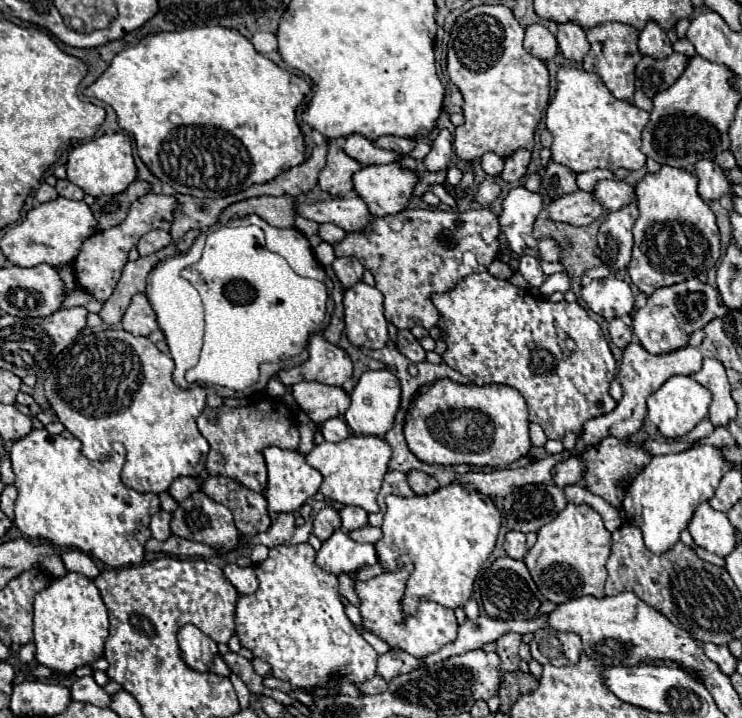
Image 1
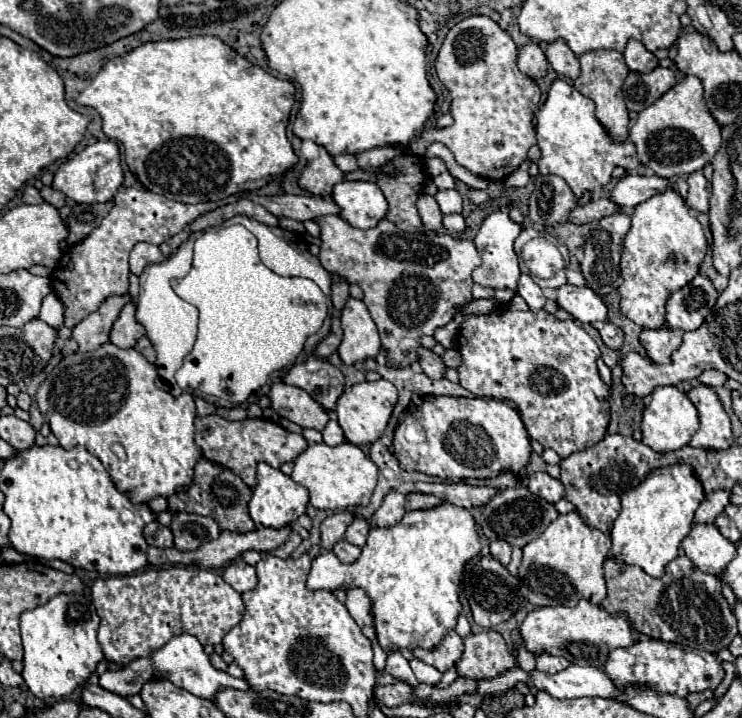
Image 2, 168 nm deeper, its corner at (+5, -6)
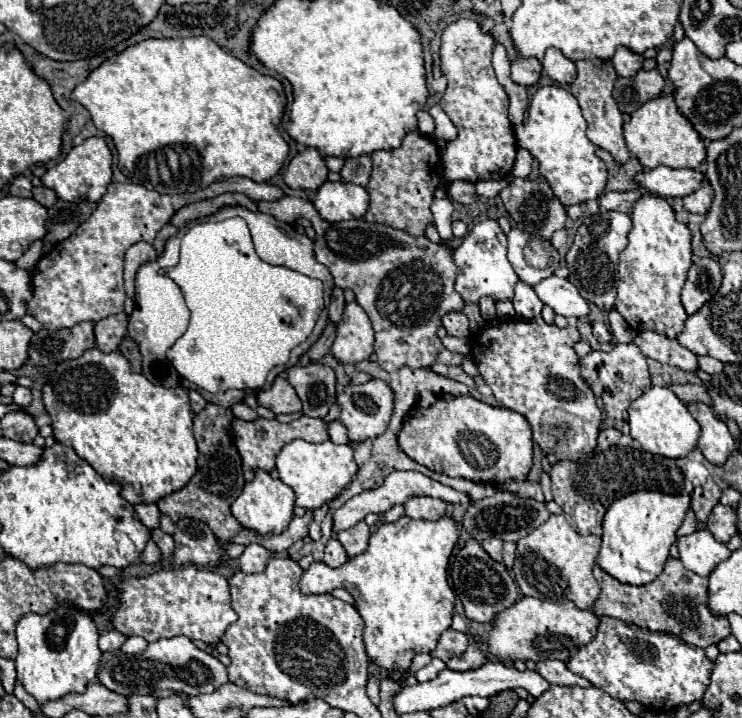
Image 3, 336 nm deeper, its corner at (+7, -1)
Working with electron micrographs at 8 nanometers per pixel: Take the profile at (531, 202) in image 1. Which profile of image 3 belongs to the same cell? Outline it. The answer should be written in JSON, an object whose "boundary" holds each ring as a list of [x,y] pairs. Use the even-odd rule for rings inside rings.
{"boundary":[[[488,218],[476,224],[462,240],[460,248],[454,252],[454,262],[458,266],[456,290],[464,300],[478,302],[480,296],[488,294],[494,300],[512,300],[512,290],[518,282],[518,274],[506,258],[506,234],[496,218]]]}

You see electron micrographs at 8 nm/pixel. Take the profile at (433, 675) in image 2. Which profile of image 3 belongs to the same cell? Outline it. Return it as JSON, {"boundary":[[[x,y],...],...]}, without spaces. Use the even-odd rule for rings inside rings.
{"boundary":[[[432,660],[432,664],[428,664],[428,666],[424,666],[424,668],[420,668],[418,672],[416,672],[416,678],[418,678],[418,682],[428,682],[428,680],[432,680],[432,678],[436,678],[438,676],[438,672],[440,670],[444,670],[446,668],[446,664],[442,662],[442,660]]]}

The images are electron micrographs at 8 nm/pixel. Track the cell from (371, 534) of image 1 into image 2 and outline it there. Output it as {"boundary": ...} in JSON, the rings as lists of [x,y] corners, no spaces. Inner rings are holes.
{"boundary":[[[338,541],[336,545],[334,545],[334,549],[332,549],[332,553],[342,561],[342,563],[352,563],[352,561],[356,561],[358,557],[360,557],[360,549],[358,547],[354,547],[352,543],[348,543],[348,541]]]}

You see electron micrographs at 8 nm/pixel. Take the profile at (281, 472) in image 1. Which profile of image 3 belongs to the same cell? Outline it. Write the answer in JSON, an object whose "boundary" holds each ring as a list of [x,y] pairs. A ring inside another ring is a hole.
{"boundary":[[[256,470],[256,478],[244,486],[242,494],[232,504],[232,514],[244,528],[256,530],[260,534],[280,534],[286,530],[286,526],[294,516],[294,506],[296,506],[294,498],[296,498],[294,490],[286,486],[280,478],[272,478],[264,470]]]}

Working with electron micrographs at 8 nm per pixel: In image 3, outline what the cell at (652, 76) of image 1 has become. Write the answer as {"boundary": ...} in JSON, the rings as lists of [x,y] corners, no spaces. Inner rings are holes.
{"boundary":[[[658,68],[654,70],[640,70],[632,78],[618,78],[614,86],[614,98],[618,102],[620,112],[632,114],[636,112],[644,102],[660,96],[664,88],[664,78]]]}

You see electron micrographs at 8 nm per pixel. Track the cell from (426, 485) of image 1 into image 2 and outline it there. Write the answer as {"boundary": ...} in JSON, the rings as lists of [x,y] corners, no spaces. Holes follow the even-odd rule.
{"boundary":[[[408,493],[406,495],[406,511],[430,509],[430,507],[438,507],[438,503],[442,503],[442,501],[434,495],[422,495],[422,493]]]}

